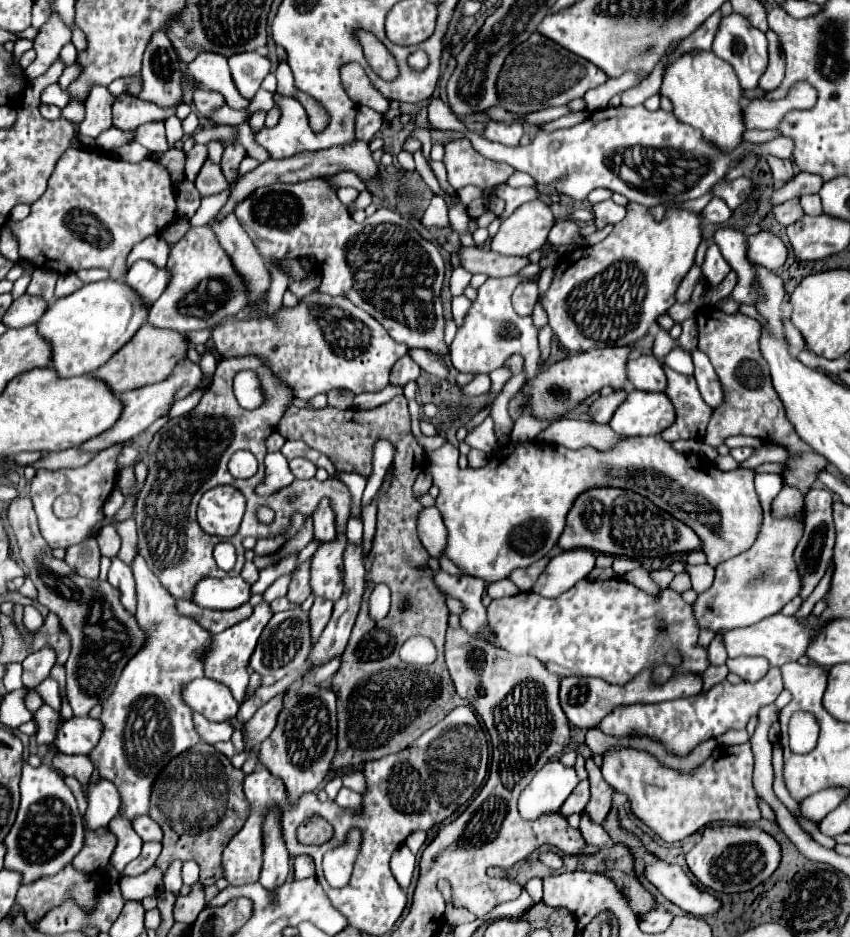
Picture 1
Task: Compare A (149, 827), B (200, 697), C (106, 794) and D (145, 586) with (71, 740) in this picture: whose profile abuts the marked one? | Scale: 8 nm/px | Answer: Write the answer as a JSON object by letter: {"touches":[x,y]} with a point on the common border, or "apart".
{"A":"apart","B":"apart","C":"apart","D":{"touches":[100,736]}}

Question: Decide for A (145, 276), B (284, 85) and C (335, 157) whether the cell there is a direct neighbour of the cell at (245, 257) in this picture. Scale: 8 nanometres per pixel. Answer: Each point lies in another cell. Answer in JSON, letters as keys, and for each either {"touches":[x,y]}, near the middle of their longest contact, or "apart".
{"A":"apart","B":"apart","C":{"touches":[223,217]}}

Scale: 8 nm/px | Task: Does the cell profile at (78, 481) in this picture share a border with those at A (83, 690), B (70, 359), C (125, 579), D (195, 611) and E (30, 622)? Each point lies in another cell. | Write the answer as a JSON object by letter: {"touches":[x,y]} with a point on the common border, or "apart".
{"A":{"touches":[37,521]},"B":"apart","C":"apart","D":"apart","E":"apart"}

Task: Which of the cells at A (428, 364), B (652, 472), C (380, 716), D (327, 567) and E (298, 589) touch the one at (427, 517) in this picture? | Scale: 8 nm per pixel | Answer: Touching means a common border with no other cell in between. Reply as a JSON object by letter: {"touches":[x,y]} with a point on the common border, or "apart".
{"A":"apart","B":{"touches":[444,526]},"C":{"touches":[418,533]},"D":"apart","E":"apart"}

